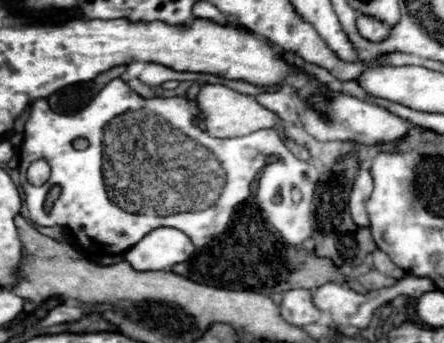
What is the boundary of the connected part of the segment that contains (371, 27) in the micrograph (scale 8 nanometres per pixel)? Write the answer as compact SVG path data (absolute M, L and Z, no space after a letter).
M358 14L358 30L362 32L362 36L366 36L368 40L372 42L378 42L378 40L384 40L390 32L388 24L384 24L382 20L374 18L374 16L366 16L366 14Z

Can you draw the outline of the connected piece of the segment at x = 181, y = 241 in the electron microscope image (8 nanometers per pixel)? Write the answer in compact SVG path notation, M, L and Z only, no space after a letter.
M156 228L132 246L124 258L136 270L170 270L170 266L188 260L194 252L192 240L176 228Z

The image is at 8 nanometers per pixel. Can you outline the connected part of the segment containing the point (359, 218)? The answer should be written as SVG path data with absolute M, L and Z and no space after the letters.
M360 170L356 176L356 182L352 186L352 194L350 194L350 214L354 218L354 222L358 226L368 226L368 212L366 212L366 202L370 198L374 184L372 184L372 176L368 170Z

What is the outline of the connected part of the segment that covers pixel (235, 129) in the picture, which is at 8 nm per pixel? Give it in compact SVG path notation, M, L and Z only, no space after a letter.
M204 84L196 96L198 106L204 114L204 122L206 122L206 132L214 138L234 138L234 136L246 136L252 134L256 130L262 128L276 128L276 124L280 122L278 114L274 114L272 110L260 106L252 96L240 94L236 90L230 90L222 84Z

